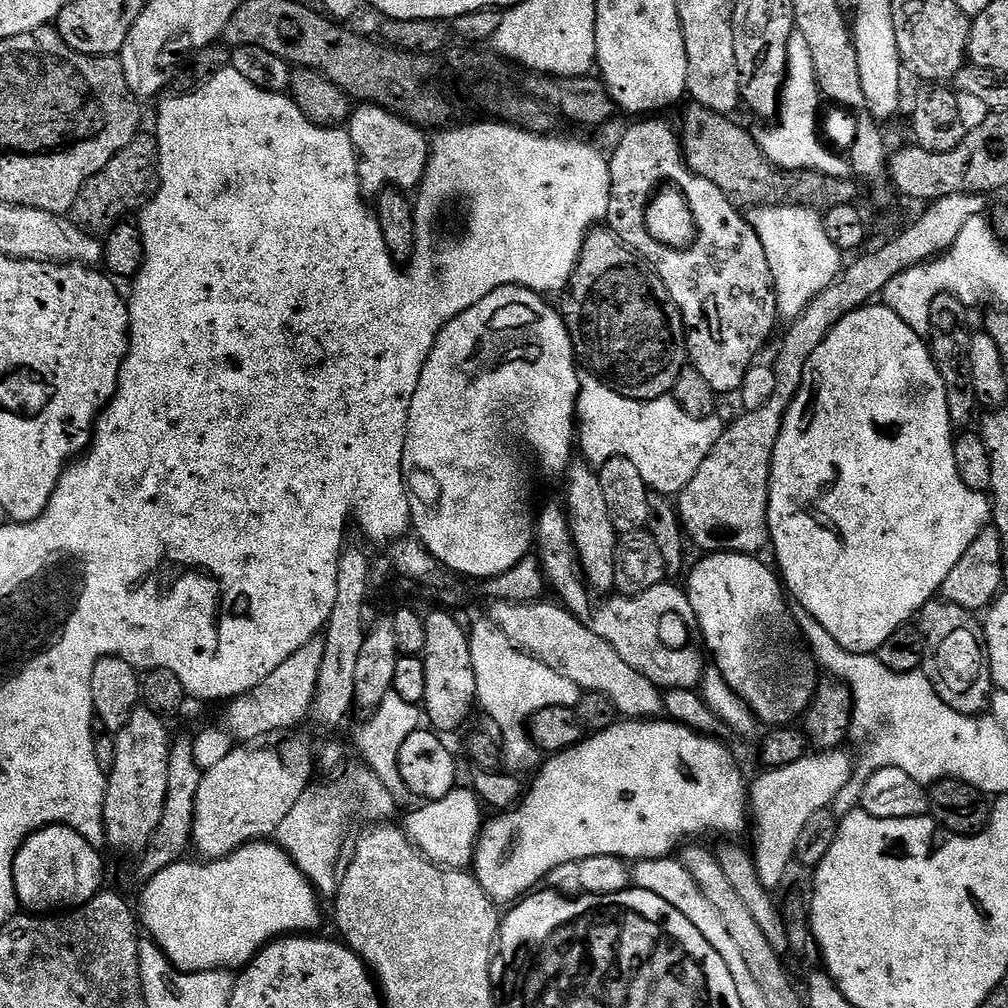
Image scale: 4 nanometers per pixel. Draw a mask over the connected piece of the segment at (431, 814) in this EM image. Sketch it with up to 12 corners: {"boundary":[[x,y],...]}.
{"boundary":[[458,786],[410,813],[405,832],[428,860],[461,870],[484,825],[479,796]]}

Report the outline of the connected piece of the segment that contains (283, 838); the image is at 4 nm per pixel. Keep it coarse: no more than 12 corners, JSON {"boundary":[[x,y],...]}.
{"boundary":[[360,762],[313,783],[274,840],[324,898],[340,887],[351,820],[398,801]]}

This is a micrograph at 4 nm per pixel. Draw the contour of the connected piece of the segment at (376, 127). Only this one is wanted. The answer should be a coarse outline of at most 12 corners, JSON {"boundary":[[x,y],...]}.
{"boundary":[[353,107],[360,191],[419,189],[429,137],[389,108]]}

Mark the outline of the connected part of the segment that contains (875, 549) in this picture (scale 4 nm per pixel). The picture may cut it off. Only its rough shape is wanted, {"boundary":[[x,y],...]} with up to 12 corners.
{"boundary":[[932,349],[810,354],[768,483],[783,585],[879,653],[989,527]]}

